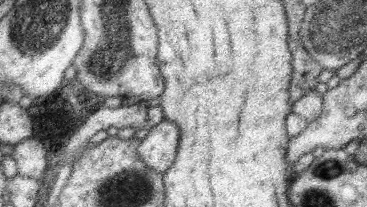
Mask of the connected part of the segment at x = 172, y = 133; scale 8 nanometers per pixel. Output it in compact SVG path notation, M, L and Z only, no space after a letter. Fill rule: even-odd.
M162 119L149 129L136 150L148 169L163 175L175 160L178 141L178 127L173 122Z

